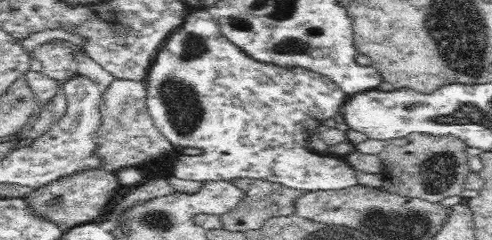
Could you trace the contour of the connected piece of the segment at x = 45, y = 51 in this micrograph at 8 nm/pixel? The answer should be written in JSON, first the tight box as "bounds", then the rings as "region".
{"bounds":[32,43,76,82],"region":[[[46,43],[32,51],[32,58],[42,64],[42,73],[53,80],[65,82],[76,75],[76,68],[68,48]]]}

